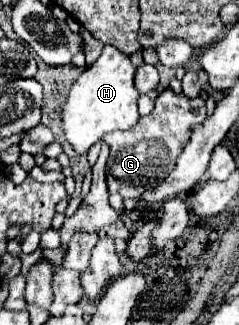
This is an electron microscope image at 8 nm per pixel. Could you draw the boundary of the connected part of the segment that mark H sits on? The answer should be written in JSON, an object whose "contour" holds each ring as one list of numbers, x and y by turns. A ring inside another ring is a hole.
{"contour":[[105,46,103,54,93,66,87,66,77,82,71,86,67,102,63,106,63,134,77,154,85,154,105,132,127,130,139,120,137,100,139,90,135,88,135,66,131,58,115,46]]}

